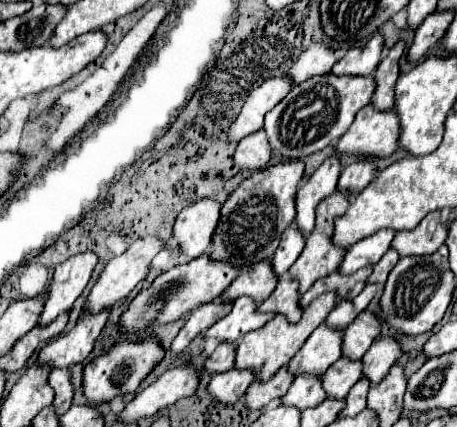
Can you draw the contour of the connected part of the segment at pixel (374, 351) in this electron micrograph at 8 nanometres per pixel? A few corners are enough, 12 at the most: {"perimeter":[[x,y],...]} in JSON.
{"perimeter":[[381,338],[361,358],[363,378],[383,380],[399,358],[393,338]]}

